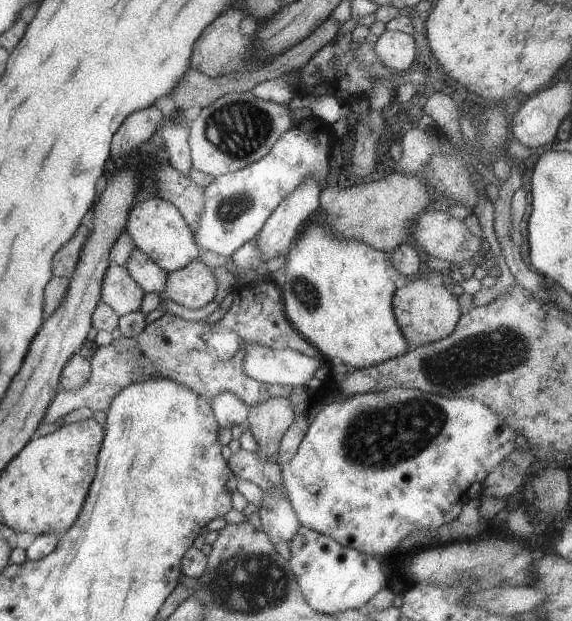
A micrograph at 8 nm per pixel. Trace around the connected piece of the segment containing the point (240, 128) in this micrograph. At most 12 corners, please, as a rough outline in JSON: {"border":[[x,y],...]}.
{"border":[[227,93],[190,122],[192,167],[213,178],[269,154],[283,104]]}

